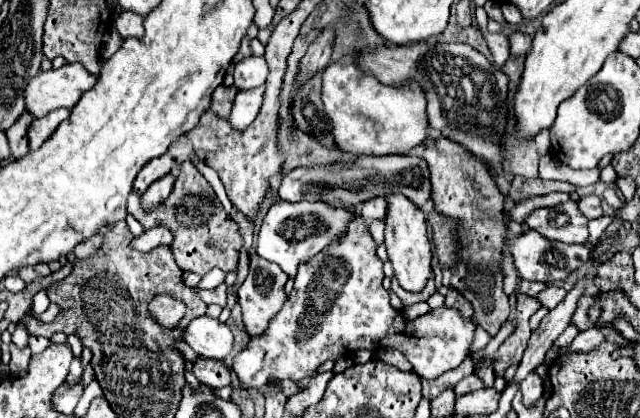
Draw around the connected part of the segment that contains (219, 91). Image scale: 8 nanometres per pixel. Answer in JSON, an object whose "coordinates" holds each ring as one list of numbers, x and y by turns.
{"coordinates":[[218,86,212,94,210,112,216,114,218,118,228,118,228,112,230,112,230,106,232,106,236,94,238,94,236,86]]}

